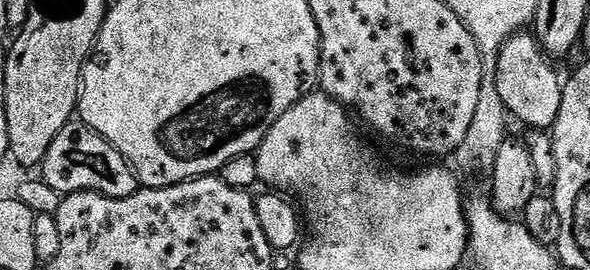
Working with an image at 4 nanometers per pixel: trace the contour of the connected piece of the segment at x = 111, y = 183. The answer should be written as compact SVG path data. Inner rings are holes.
M69 122L58 138L50 142L42 171L42 179L61 194L97 192L110 198L130 198L130 194L138 191L136 171L128 165L123 154L83 122Z

